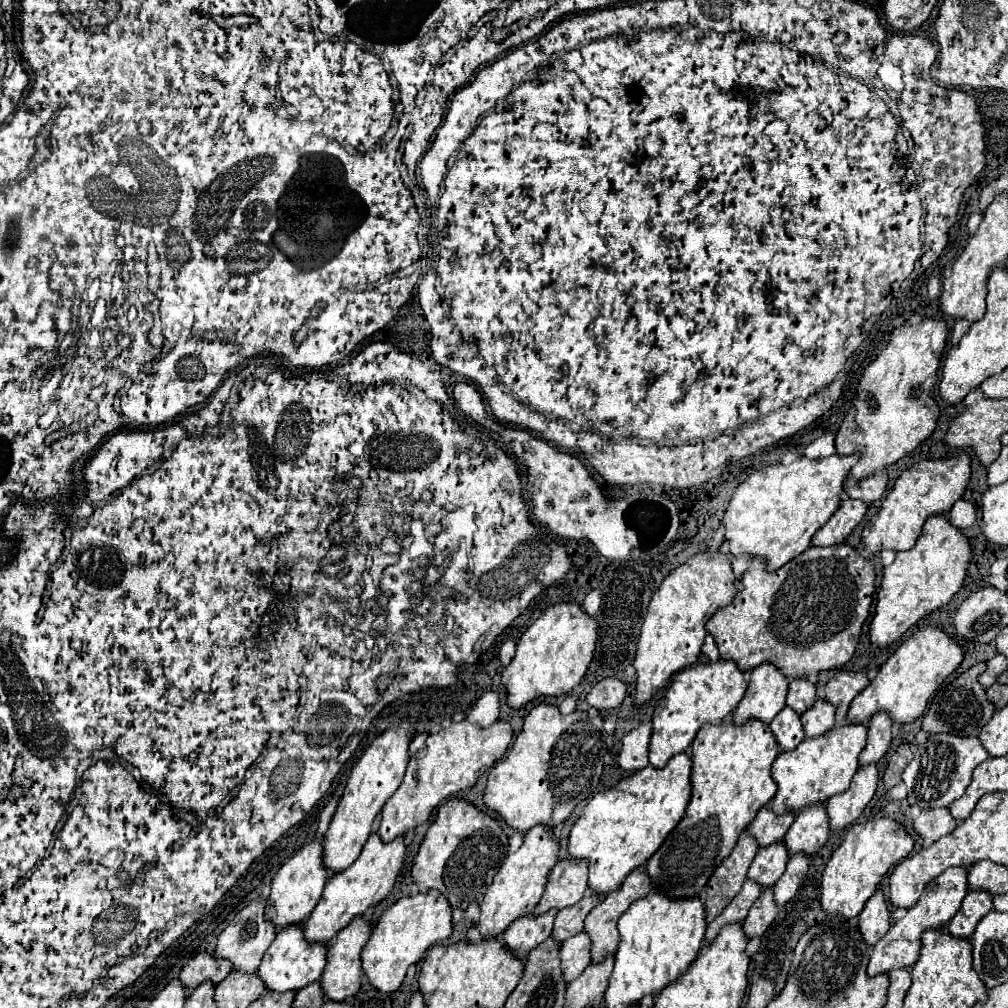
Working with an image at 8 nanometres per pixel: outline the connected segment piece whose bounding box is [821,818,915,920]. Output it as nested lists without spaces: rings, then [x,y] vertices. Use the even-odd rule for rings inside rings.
[[[877,818],[851,826],[845,834],[843,844],[833,852],[823,870],[823,880],[821,880],[823,910],[827,914],[839,912],[845,920],[855,918],[863,910],[865,902],[877,890],[887,870],[911,854],[913,844],[915,842],[911,834],[907,834],[903,824],[893,818]]]

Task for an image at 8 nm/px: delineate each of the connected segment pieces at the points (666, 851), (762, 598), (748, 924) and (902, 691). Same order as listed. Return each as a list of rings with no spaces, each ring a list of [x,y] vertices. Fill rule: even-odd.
[[[755,718],[745,724],[731,720],[705,724],[697,732],[691,744],[693,796],[685,818],[647,862],[647,872],[655,886],[669,896],[705,896],[705,884],[713,868],[729,856],[741,830],[751,824],[757,810],[775,796],[771,764],[777,754],[779,746],[769,724]],[[717,830],[721,842],[717,842]]]
[[[811,546],[783,568],[769,572],[767,560],[755,558],[741,578],[743,590],[729,606],[719,608],[707,622],[707,632],[713,634],[721,658],[737,662],[739,668],[751,670],[761,662],[775,664],[787,678],[805,678],[819,670],[833,670],[851,660],[861,636],[861,628],[869,616],[875,592],[875,564],[863,558],[853,546]]]
[[[763,888],[761,896],[757,898],[757,902],[751,906],[745,922],[743,922],[743,930],[749,938],[753,936],[763,936],[763,932],[769,928],[769,924],[775,920],[779,908],[773,900],[773,888]]]
[[[927,624],[917,628],[879,668],[875,680],[871,680],[869,686],[855,696],[847,714],[849,720],[863,724],[879,710],[887,710],[891,718],[899,724],[921,718],[927,710],[927,700],[931,698],[931,694],[943,684],[949,674],[957,670],[961,660],[963,648],[947,632],[943,632],[941,626]]]

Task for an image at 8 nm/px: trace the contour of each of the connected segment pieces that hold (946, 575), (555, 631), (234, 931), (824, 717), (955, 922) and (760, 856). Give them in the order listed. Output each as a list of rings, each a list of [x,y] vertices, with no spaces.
[[[929,516],[917,544],[911,550],[897,552],[891,566],[883,570],[881,592],[877,594],[875,618],[869,626],[869,636],[875,646],[893,644],[925,614],[945,606],[953,594],[963,586],[971,562],[971,544],[967,536],[955,528],[947,516]]]
[[[561,602],[545,608],[519,638],[517,652],[511,664],[503,670],[501,680],[509,694],[509,706],[519,708],[539,696],[559,696],[571,692],[581,682],[593,660],[597,630],[597,616],[587,614],[579,602]]]
[[[255,898],[251,904],[247,904],[239,916],[233,918],[233,922],[221,932],[217,948],[215,948],[215,956],[219,958],[229,958],[233,962],[235,970],[241,972],[255,972],[261,964],[263,954],[267,952],[267,948],[273,944],[275,934],[277,934],[277,926],[265,918],[265,906],[267,906],[267,898]]]
[[[817,698],[813,708],[801,714],[801,722],[805,728],[805,736],[819,736],[835,726],[835,706],[823,698]]]
[[[971,890],[949,922],[947,930],[959,938],[969,938],[977,926],[977,920],[981,920],[981,916],[985,916],[989,910],[993,910],[993,894],[985,890]]]
[[[781,840],[777,844],[769,844],[765,848],[759,848],[747,878],[759,882],[761,886],[773,886],[785,872],[787,862],[789,862],[789,850],[785,842]]]

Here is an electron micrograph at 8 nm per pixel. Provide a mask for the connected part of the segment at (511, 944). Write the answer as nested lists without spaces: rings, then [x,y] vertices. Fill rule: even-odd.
[[[551,908],[545,914],[527,914],[517,918],[501,936],[501,940],[505,942],[507,948],[511,948],[515,952],[515,956],[519,958],[527,958],[529,950],[533,950],[537,944],[541,944],[541,940],[545,940],[551,930],[553,930],[553,922],[557,916],[557,908]]]

